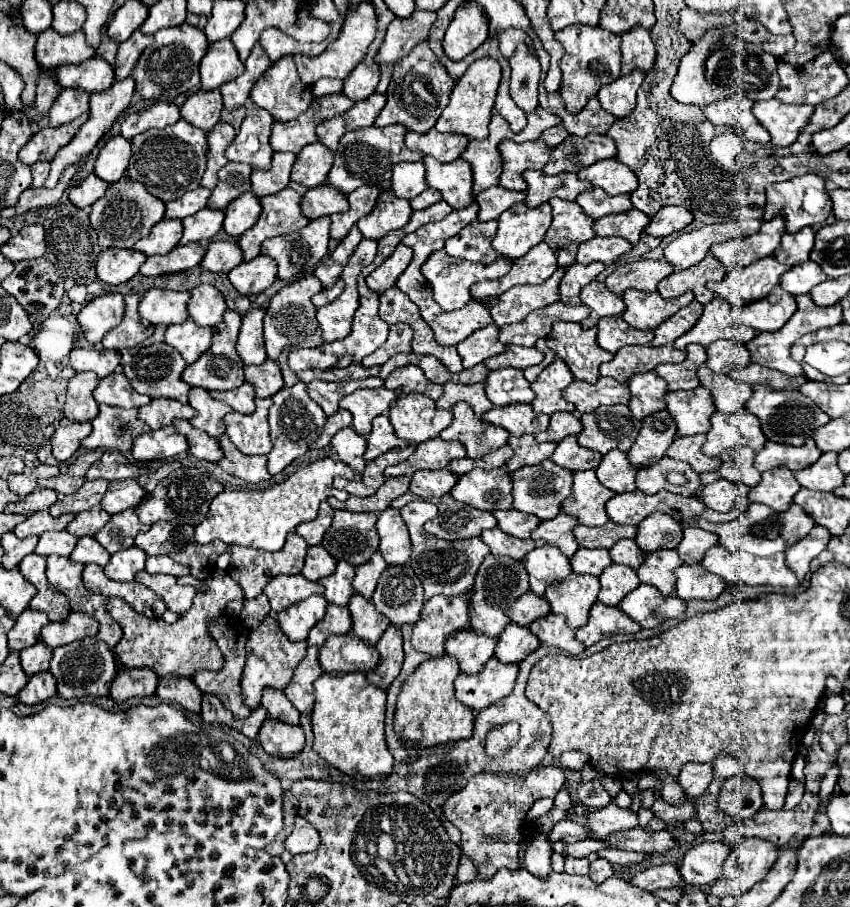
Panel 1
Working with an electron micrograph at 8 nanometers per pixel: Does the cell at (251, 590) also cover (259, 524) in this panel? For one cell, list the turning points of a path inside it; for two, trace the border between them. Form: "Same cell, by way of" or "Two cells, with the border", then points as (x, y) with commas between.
Two cells, with the border (228, 545), (238, 544), (242, 547), (264, 551), (280, 551), (285, 545), (287, 536), (294, 531)

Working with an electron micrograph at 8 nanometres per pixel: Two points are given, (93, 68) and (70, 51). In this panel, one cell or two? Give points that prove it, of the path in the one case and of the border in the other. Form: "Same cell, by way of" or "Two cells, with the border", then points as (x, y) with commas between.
Two cells, with the border (52, 72), (56, 67), (58, 67), (58, 65), (80, 64), (84, 61), (87, 61), (88, 59), (91, 59), (95, 55)

